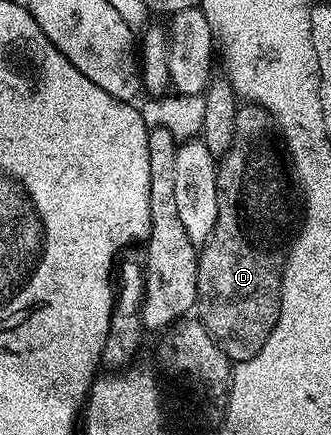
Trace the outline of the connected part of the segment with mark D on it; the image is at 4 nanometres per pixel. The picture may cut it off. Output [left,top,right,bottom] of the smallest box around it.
[195,104,303,363]

